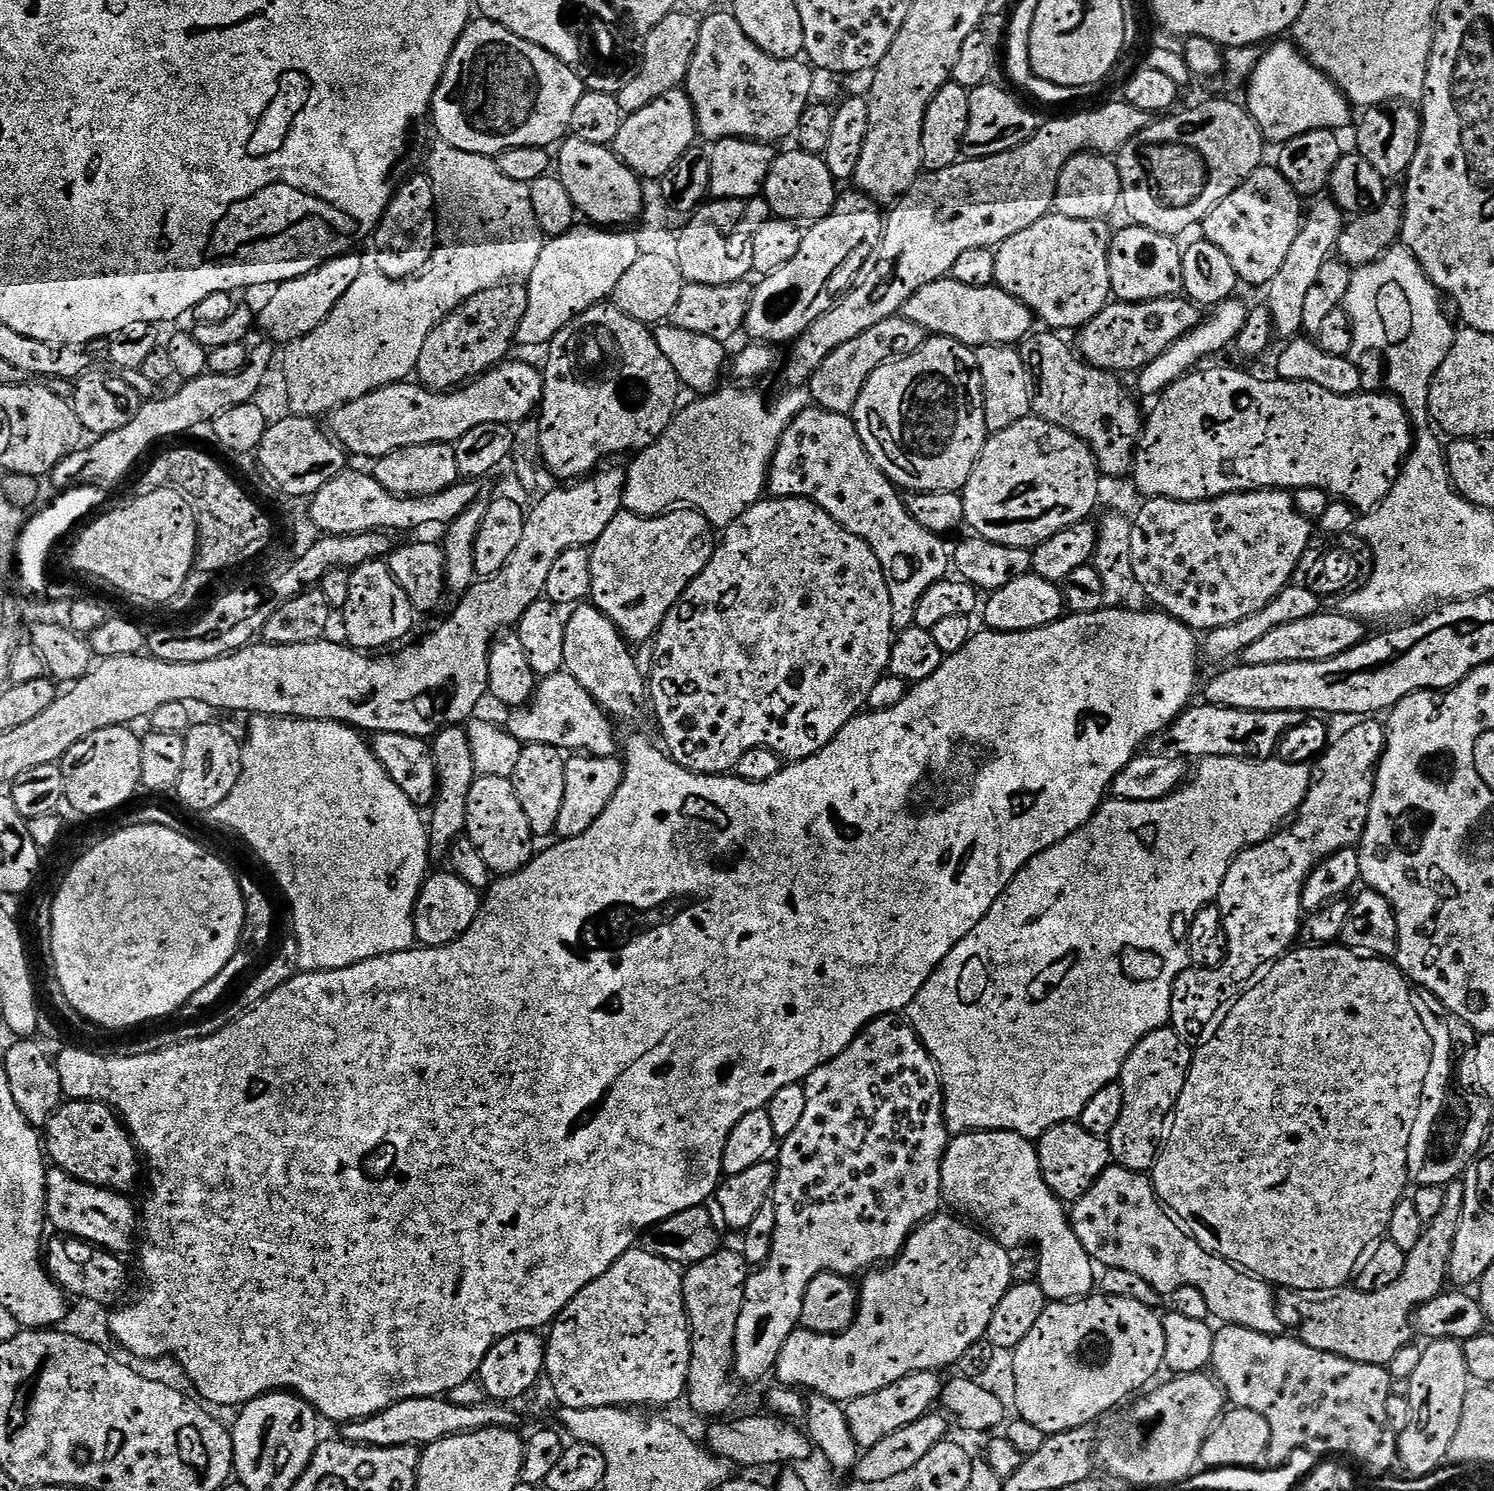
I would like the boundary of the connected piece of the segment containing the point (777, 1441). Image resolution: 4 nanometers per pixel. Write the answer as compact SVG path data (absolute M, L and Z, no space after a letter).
M772 1414L766 1416L748 1416L745 1420L736 1420L733 1424L720 1424L724 1422L716 1422L712 1429L708 1432L708 1444L706 1448L711 1455L715 1456L721 1462L727 1462L729 1465L741 1464L744 1468L756 1468L759 1464L784 1464L786 1466L790 1460L808 1460L814 1456L814 1445L803 1431L800 1432L791 1423L785 1422L783 1419L777 1418Z

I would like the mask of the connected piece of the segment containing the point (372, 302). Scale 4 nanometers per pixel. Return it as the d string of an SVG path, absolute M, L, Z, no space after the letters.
M443 142L437 145L428 156L426 175L432 181L432 189L438 197L439 219L448 224L465 224L468 228L489 228L496 232L500 240L468 240L465 244L452 244L456 240L455 234L448 232L444 236L443 233L443 243L433 252L432 261L411 280L392 280L375 270L364 271L358 282L354 282L354 286L342 294L338 306L330 310L326 322L322 322L318 330L292 341L283 349L284 392L288 395L287 411L291 415L320 418L323 412L331 414L344 404L384 388L387 384L407 381L415 373L418 354L422 354L426 338L445 316L466 302L466 298L493 288L495 284L513 278L526 278L534 270L534 262L538 262L538 254L542 254L545 241L530 206L528 185L514 182L514 178L506 178L506 174L498 170L493 157L470 154Z

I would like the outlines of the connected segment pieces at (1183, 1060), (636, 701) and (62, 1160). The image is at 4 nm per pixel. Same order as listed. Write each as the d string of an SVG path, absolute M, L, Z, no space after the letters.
M1165 1026L1144 1036L1130 1058L1126 1058L1118 1081L1124 1095L1122 1118L1118 1118L1118 1126L1114 1126L1106 1138L1112 1159L1119 1167L1141 1174L1151 1173L1160 1157L1162 1141L1170 1117L1176 1111L1182 1086L1186 1086L1193 1055L1193 1049L1184 1044L1171 1027Z
M591 602L581 603L579 606L571 609L572 617L569 615L564 622L564 668L574 677L583 688L585 688L591 696L600 703L601 708L608 713L609 717L616 718L619 712L636 712L640 708L640 703L646 700L646 676L640 673L640 668L636 665L636 660L632 657L633 649L630 647L629 641L617 630L616 624L610 622L610 618L606 618L606 614L602 614Z
M99 1098L61 1103L44 1126L44 1146L57 1169L87 1184L128 1194L140 1180L142 1156L136 1141L116 1109Z

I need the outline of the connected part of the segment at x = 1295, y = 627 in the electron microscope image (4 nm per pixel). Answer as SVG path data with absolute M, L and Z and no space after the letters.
M1339 610L1333 612L1317 611L1310 618L1302 618L1298 622L1286 622L1278 626L1278 630L1270 630L1263 638L1258 638L1250 646L1246 646L1242 657L1243 663L1254 666L1281 664L1282 662L1318 662L1326 658L1334 658L1354 646L1358 646L1366 638L1365 621L1357 616L1347 616Z

